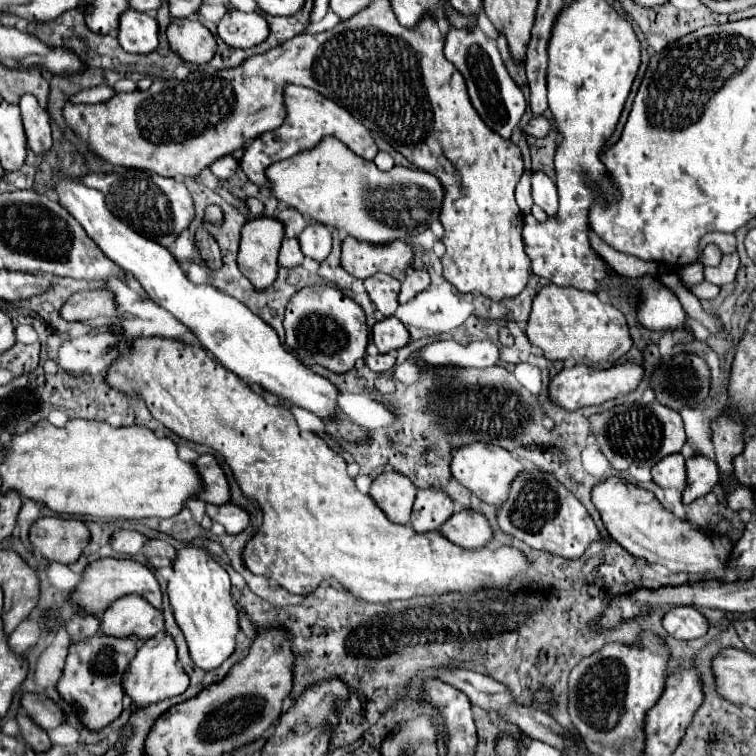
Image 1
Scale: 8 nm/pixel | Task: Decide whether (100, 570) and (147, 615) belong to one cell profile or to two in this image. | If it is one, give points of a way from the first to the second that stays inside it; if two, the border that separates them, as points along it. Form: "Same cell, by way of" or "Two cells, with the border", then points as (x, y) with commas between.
Two cells, with the border (101, 615), (111, 606), (111, 603), (130, 594), (140, 595), (147, 599), (153, 607), (162, 610)

